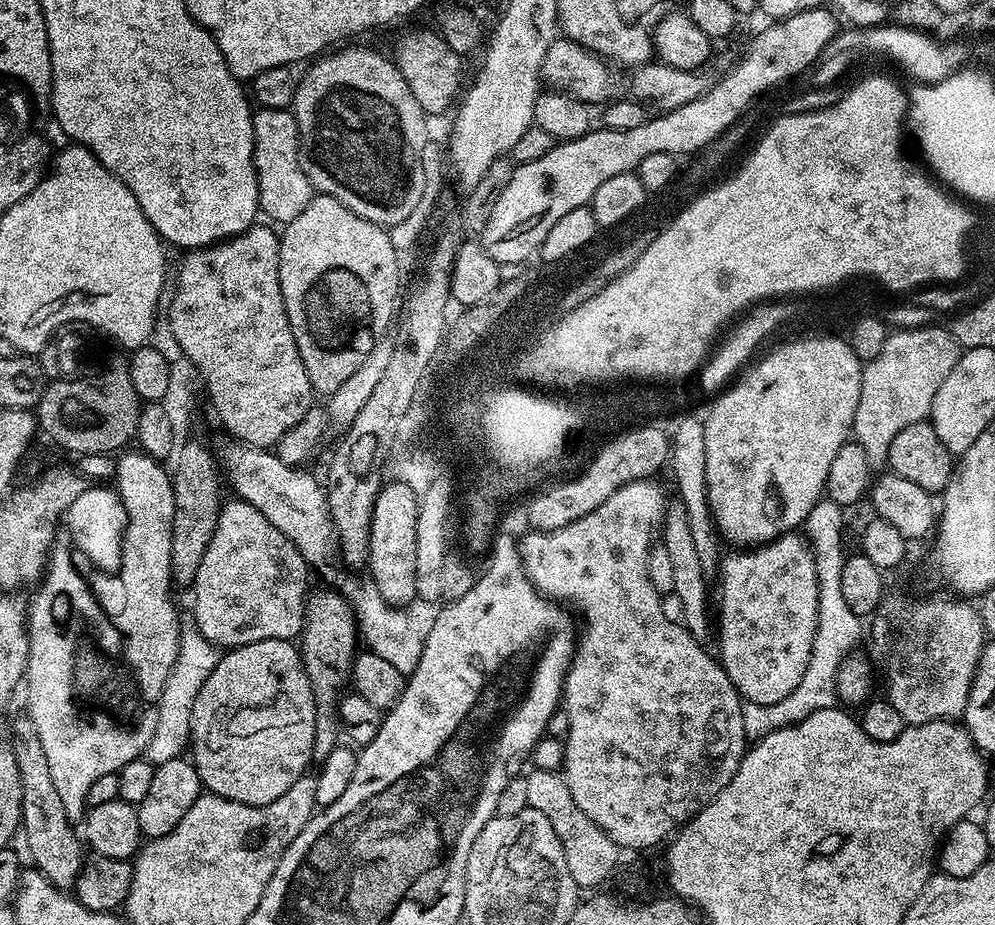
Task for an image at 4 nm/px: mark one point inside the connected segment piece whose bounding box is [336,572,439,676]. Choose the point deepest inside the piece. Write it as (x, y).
(389, 631)

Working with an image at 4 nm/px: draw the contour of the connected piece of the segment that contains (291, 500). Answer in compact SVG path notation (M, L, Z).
M230 442L220 453L220 464L239 499L259 510L272 525L277 526L294 542L307 563L320 570L326 579L336 576L330 565L338 550L332 516L329 514L327 489L305 469L282 462L280 456L269 449L256 448L239 442Z

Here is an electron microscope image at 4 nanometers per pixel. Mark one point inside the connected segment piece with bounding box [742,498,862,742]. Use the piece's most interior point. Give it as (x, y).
(838, 629)

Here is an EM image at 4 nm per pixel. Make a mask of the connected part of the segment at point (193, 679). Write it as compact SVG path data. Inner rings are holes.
M189 628L183 631L178 658L167 676L166 686L160 695L158 727L154 730L154 736L144 755L152 764L177 760L187 751L191 743L194 701L203 683L213 673L213 668L220 657L219 649L196 629Z

